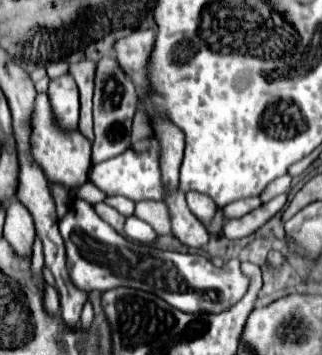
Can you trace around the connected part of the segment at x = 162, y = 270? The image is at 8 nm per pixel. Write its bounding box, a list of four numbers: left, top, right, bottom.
[59,200,249,314]

